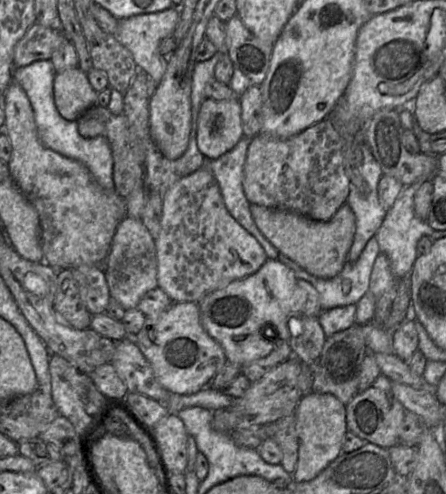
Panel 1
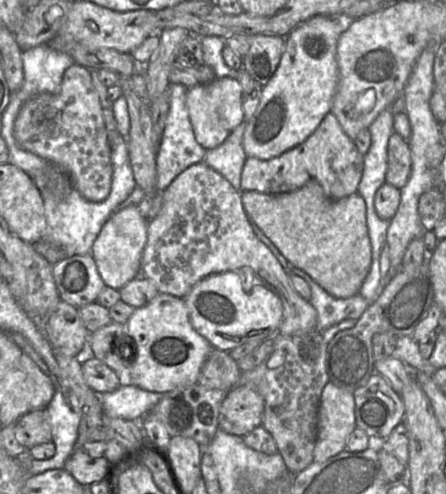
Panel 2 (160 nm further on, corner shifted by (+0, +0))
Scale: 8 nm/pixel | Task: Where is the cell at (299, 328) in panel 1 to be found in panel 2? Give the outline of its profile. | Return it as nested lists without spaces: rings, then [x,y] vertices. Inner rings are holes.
[[[206,163],[194,164],[179,174],[162,192],[161,209],[155,218],[148,221],[147,242],[141,260],[141,276],[151,280],[159,293],[185,298],[188,292],[205,277],[243,269],[251,269],[255,277],[263,281],[280,297],[283,315],[278,333],[292,335],[317,329],[315,308],[294,290],[288,272],[255,235],[243,207],[240,191]]]

